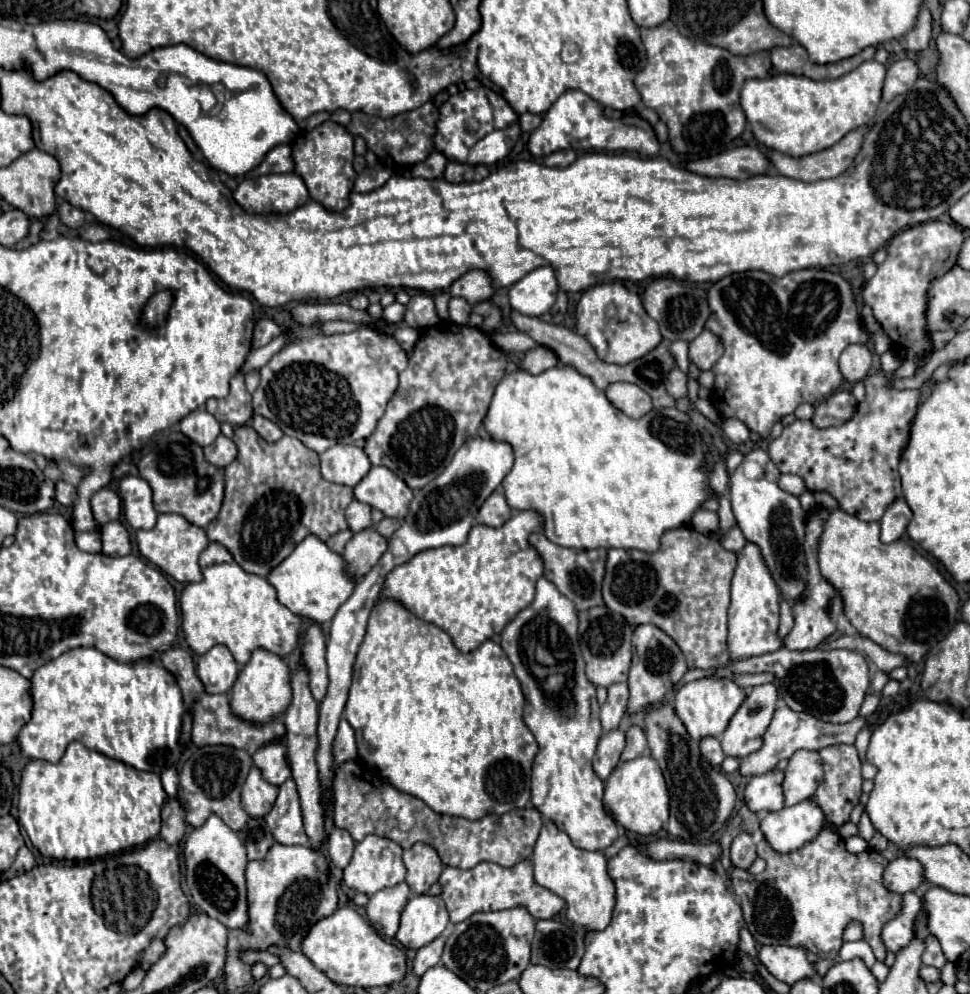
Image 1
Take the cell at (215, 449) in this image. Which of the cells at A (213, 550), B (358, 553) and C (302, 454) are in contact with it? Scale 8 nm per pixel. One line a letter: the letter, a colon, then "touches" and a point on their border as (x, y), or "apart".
A: apart
B: apart
C: touches (236, 454)

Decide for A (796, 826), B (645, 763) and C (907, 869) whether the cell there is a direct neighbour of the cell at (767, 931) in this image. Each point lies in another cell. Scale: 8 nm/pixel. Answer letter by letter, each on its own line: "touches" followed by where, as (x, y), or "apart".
A: touches (803, 845)
B: apart
C: touches (884, 884)

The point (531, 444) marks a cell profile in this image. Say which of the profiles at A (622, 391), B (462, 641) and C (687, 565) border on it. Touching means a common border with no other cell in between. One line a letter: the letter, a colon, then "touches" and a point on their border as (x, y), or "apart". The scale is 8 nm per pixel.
A: touches (623, 411)
B: touches (536, 513)
C: touches (647, 551)

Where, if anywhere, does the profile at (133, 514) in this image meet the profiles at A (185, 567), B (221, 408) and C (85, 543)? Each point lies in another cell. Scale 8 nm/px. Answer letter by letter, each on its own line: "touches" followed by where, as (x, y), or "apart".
A: touches (151, 527)
B: apart
C: apart

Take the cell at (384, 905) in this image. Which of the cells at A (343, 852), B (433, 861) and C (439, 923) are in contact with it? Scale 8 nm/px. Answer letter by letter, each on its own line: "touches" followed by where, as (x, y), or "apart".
A: apart
B: touches (409, 887)
C: touches (400, 916)

